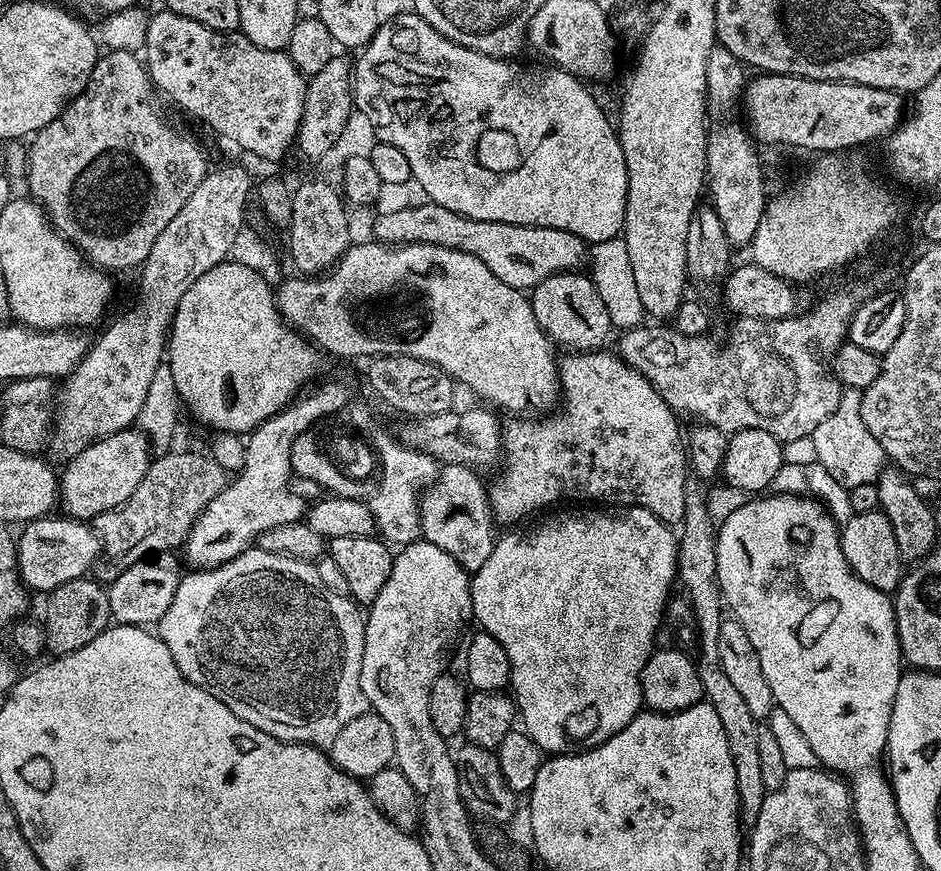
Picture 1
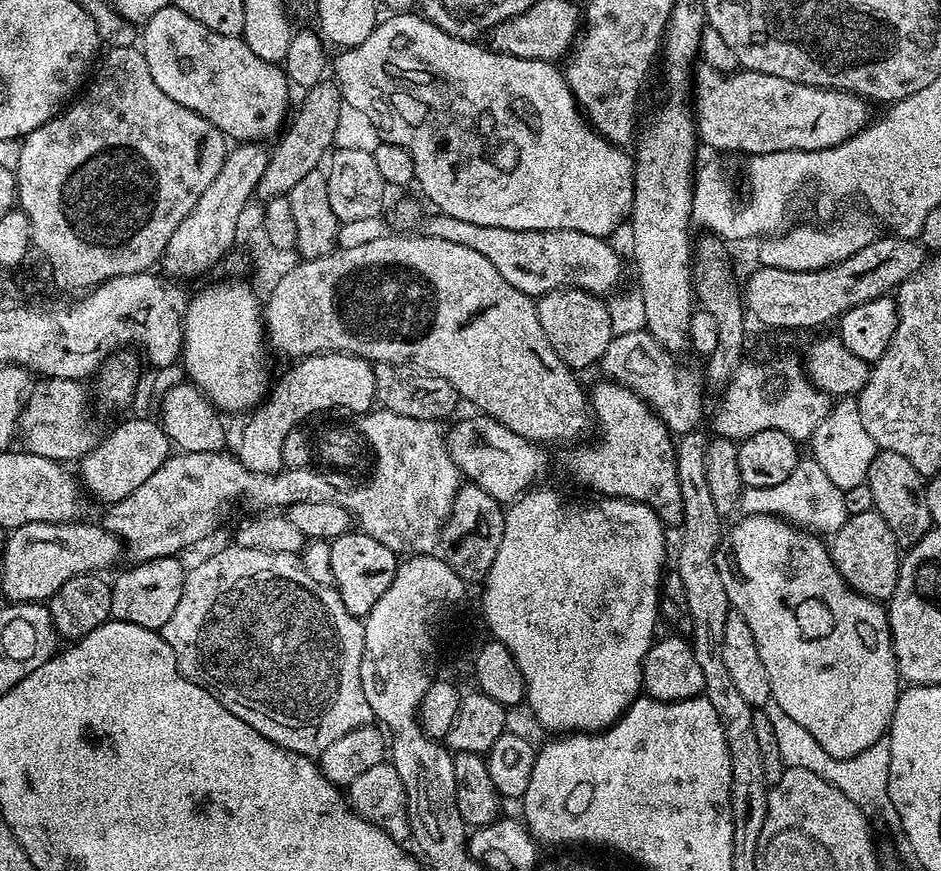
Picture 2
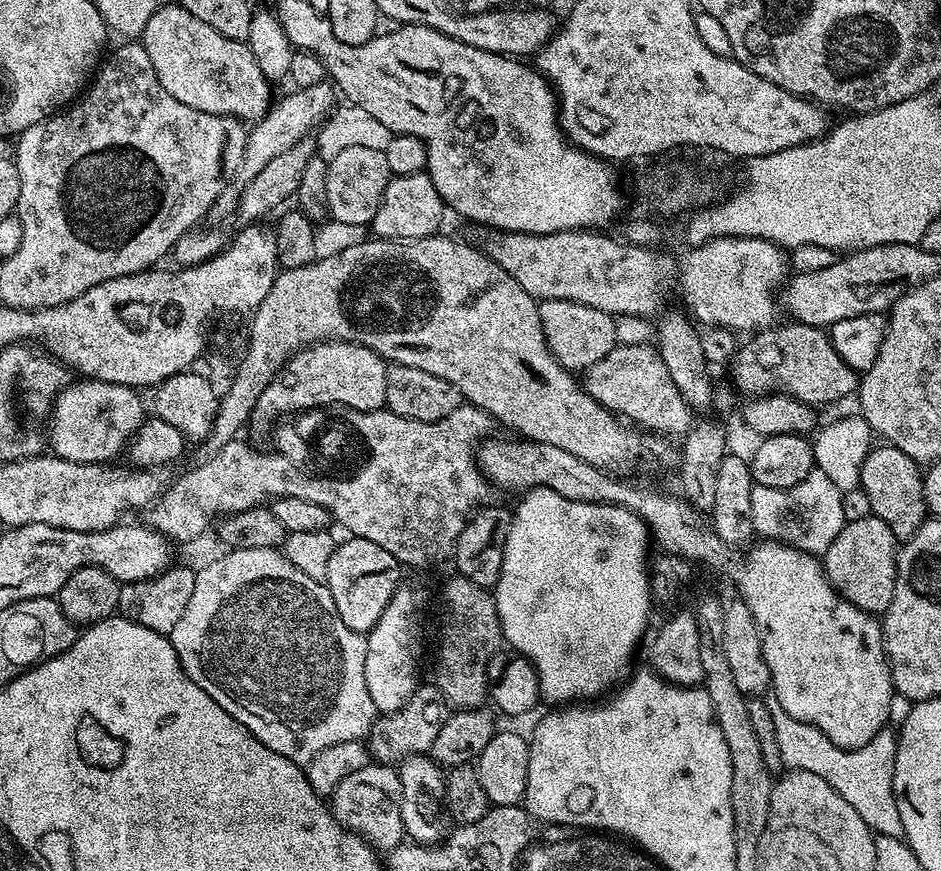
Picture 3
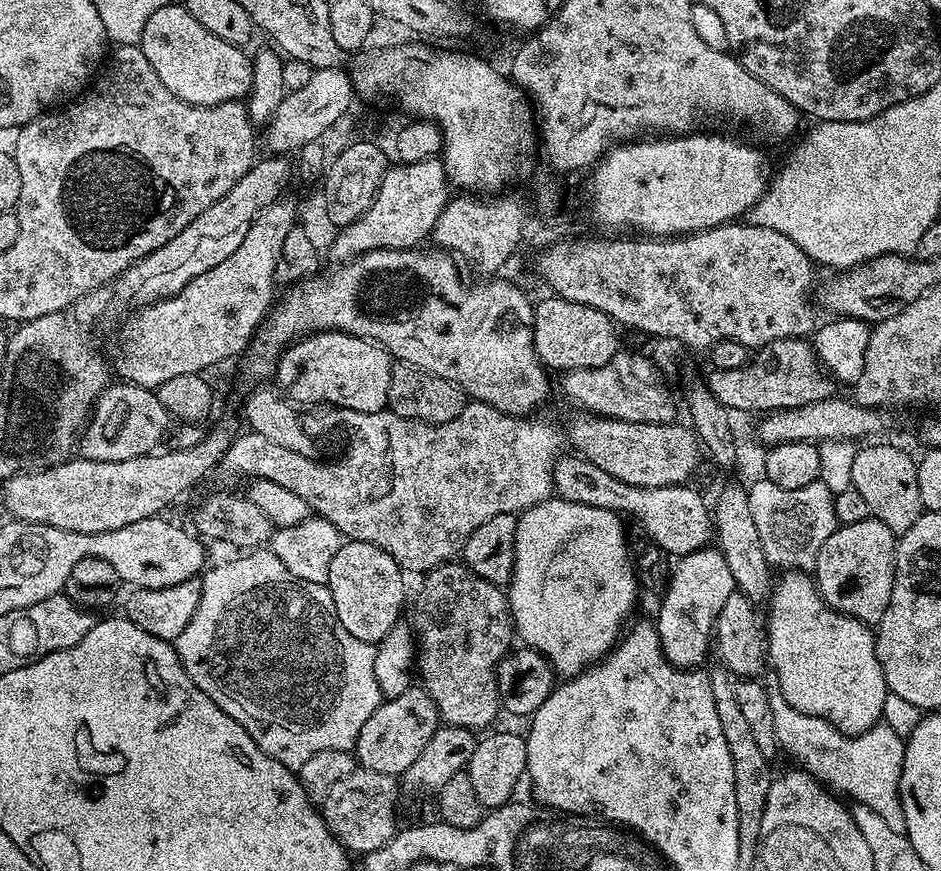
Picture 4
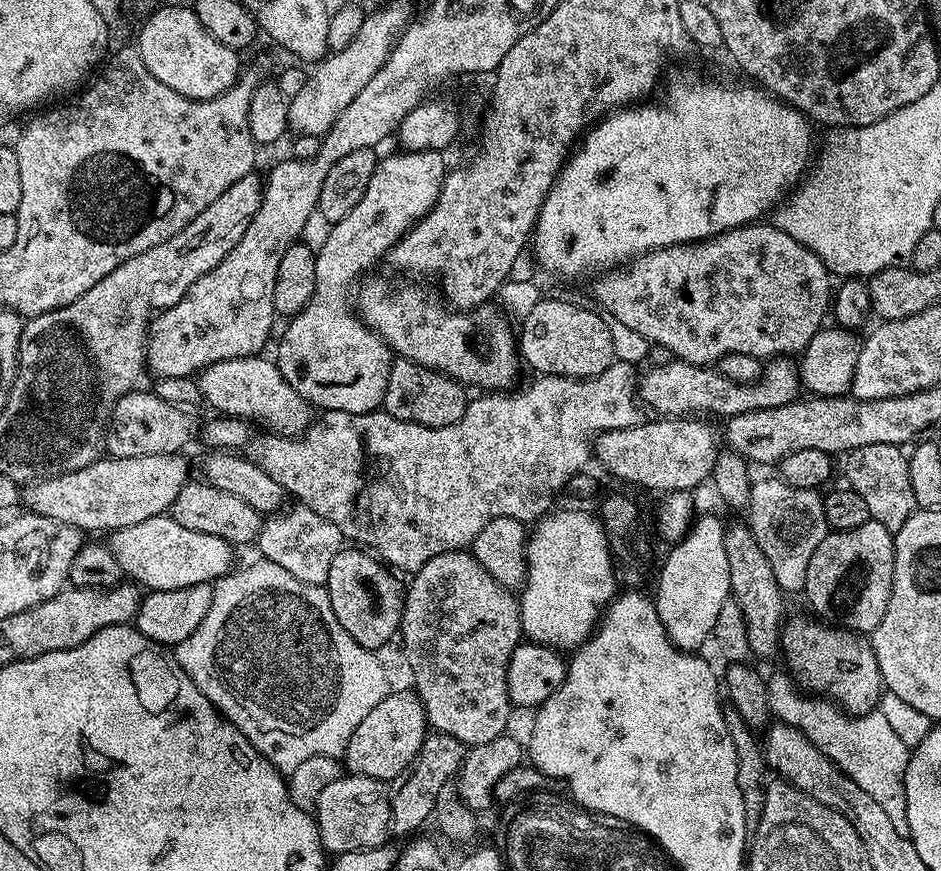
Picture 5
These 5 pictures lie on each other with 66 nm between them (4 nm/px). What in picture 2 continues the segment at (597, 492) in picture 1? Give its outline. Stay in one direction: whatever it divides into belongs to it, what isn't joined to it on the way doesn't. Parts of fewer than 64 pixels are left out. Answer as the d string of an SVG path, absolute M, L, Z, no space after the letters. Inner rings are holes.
M607 378L601 384L590 388L590 411L595 427L600 427L600 437L593 444L577 443L569 447L564 456L564 468L584 488L600 492L601 497L613 500L632 500L636 504L645 504L656 511L660 523L669 529L679 529L684 523L684 503L678 490L678 462L676 461L677 441L669 432L655 410L651 408L634 390L624 384L617 384Z

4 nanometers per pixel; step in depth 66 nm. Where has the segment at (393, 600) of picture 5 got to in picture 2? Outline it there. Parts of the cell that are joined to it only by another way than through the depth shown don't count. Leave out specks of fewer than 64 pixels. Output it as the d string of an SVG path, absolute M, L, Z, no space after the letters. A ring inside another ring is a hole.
M350 530L330 543L330 567L334 570L334 587L342 598L346 610L352 616L361 618L374 610L374 602L390 590L390 582L394 582L394 574L398 567L397 553L392 552L378 538L370 538L370 534L359 530Z

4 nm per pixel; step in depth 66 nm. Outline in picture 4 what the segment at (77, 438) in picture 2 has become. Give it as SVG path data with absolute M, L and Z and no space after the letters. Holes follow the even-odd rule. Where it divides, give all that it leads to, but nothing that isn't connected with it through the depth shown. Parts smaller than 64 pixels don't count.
M112 382L104 389L104 393L96 400L94 418L89 419L79 441L78 452L83 459L97 460L98 462L126 462L130 458L138 458L155 453L161 447L160 444L169 435L170 417L166 406L158 402L155 391L143 388L137 384L127 382Z

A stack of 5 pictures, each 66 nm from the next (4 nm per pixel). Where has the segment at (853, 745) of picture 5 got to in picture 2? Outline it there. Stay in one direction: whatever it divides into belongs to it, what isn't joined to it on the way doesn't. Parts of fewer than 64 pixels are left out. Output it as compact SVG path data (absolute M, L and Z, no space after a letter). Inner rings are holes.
M768 699L762 711L767 714L770 726L777 735L778 750L781 751L785 767L813 771L818 777L841 790L842 794L854 801L865 812L865 815L878 814L884 818L888 827L893 830L899 827L900 819L889 798L890 748L887 739L878 741L862 754L856 755L854 759L836 759L818 745L808 730L803 729L794 718L786 714L786 710L778 704L776 699Z

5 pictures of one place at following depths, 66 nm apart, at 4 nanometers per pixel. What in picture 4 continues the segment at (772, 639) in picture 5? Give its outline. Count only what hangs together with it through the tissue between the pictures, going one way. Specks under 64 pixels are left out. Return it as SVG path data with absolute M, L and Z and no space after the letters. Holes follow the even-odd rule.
M735 483L726 485L716 500L716 508L714 504L714 540L726 558L726 566L730 566L730 574L734 574L737 589L751 604L760 606L772 595L774 575L763 553L749 489L743 483Z

